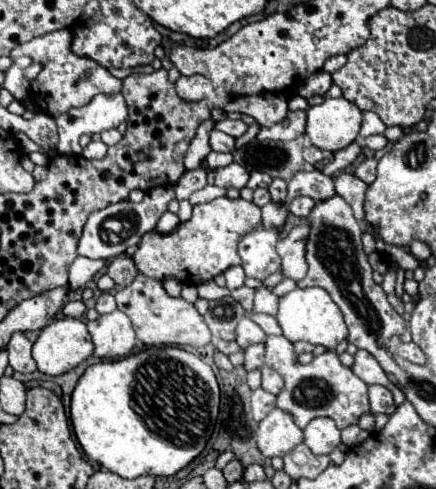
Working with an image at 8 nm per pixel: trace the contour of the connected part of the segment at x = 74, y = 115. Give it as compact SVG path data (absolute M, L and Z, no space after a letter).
M95 95L85 107L67 111L55 119L59 127L57 151L61 155L79 155L79 137L83 133L103 133L125 119L127 105L123 95Z

